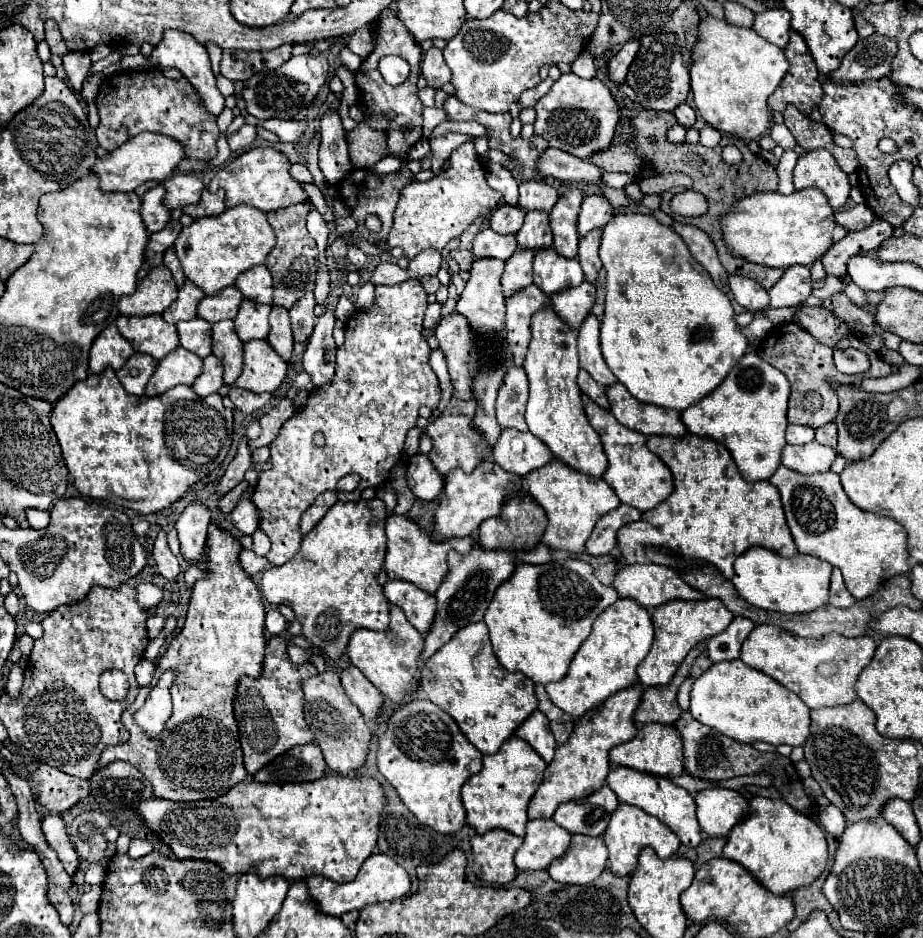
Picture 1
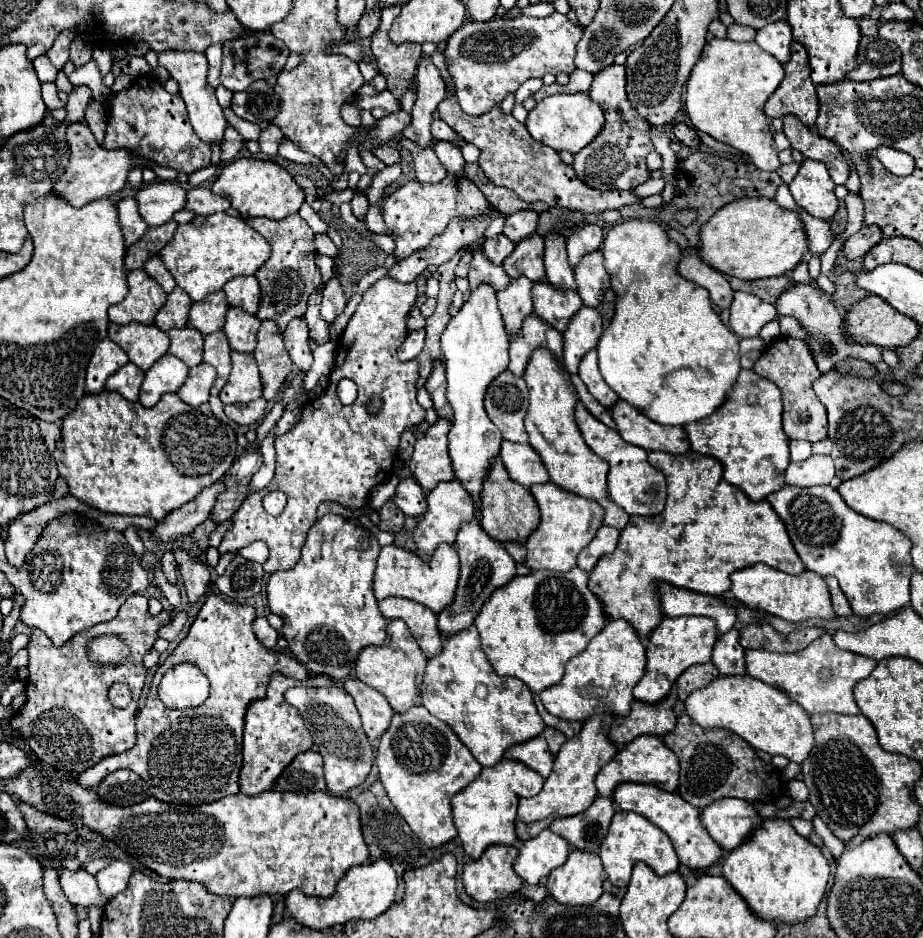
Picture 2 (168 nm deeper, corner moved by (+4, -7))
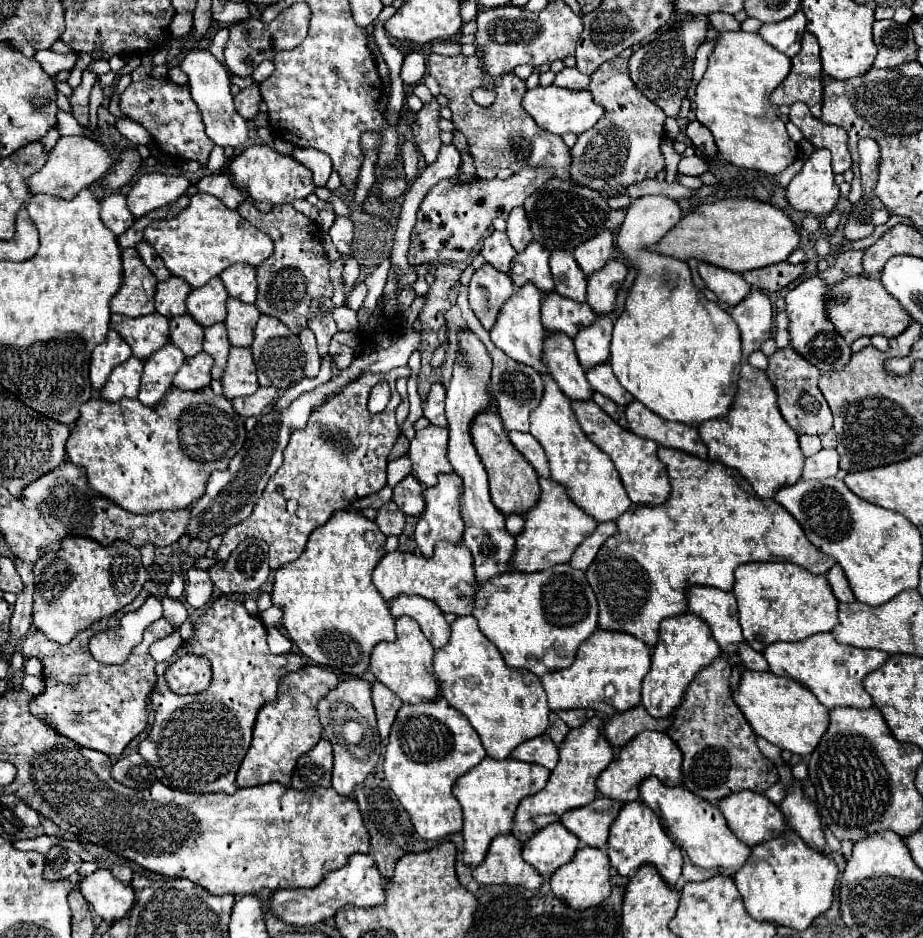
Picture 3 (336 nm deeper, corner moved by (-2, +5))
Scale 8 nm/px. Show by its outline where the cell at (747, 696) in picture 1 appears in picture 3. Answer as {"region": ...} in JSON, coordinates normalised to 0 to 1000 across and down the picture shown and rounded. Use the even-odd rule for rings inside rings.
{"region":[[[804,714],[800,731],[793,733],[793,744],[823,787],[858,804],[878,806],[897,774],[895,753],[873,731],[856,723],[839,721],[836,716]]]}

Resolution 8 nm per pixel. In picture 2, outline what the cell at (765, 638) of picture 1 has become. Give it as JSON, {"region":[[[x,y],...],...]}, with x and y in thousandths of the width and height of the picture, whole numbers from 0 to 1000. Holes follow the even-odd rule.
{"region":[[[899,676],[888,678],[875,691],[860,697],[843,697],[832,693],[808,693],[808,712],[810,719],[819,725],[826,725],[839,733],[852,738],[862,746],[875,761],[886,759],[908,759],[908,761],[930,761],[925,748],[925,731],[947,714],[949,706],[945,701],[930,699],[919,693],[910,693]]]}

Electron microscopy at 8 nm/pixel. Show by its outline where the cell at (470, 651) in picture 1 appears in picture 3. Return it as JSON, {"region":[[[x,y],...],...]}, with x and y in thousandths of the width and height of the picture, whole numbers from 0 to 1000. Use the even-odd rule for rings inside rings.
{"region":[[[496,657],[490,663],[490,678],[483,689],[472,693],[470,697],[470,719],[475,723],[477,742],[485,746],[488,753],[492,753],[496,759],[501,759],[509,774],[518,780],[522,795],[529,806],[535,810],[546,810],[553,806],[553,802],[566,793],[568,789],[574,789],[579,785],[585,785],[594,776],[594,746],[592,738],[587,733],[587,727],[583,721],[579,721],[574,714],[568,712],[553,712],[548,710],[546,701],[542,699],[540,691],[524,680],[524,676],[518,670],[518,663],[514,657]]]}

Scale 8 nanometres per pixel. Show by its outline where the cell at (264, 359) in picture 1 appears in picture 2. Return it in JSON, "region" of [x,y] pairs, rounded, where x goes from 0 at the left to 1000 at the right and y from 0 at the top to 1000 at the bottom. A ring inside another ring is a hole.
{"region":[[[251,375],[251,397],[245,412],[238,418],[238,426],[243,431],[258,431],[277,426],[282,422],[284,422],[284,407],[275,380]]]}

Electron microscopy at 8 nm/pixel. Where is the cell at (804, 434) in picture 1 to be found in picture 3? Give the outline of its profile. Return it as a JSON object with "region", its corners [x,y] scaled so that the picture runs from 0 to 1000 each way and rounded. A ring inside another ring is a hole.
{"region":[[[869,463],[867,465],[867,478],[869,478],[869,484],[871,486],[880,486],[880,484],[884,484],[891,478],[891,473],[888,473],[888,467],[886,465]]]}

